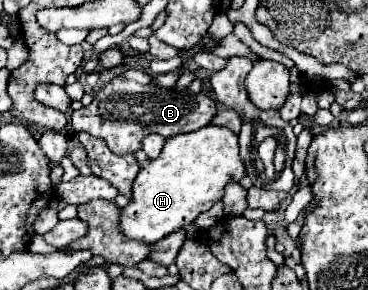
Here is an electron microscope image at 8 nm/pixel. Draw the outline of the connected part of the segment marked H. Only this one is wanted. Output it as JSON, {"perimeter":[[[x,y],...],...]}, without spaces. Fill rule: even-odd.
{"perimeter":[[[208,124],[196,132],[178,134],[166,140],[162,156],[142,166],[136,176],[132,198],[120,214],[126,236],[142,242],[158,242],[164,236],[192,224],[224,196],[224,186],[244,178],[244,162],[238,154],[238,136],[230,128]]]}

